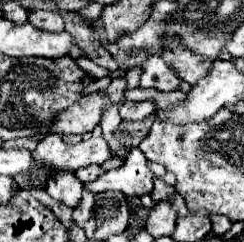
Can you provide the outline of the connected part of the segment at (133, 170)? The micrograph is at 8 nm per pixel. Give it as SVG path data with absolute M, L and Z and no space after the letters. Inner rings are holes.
M132 147L122 167L102 173L94 183L86 183L84 189L94 191L94 195L116 189L128 197L140 197L152 191L152 181L154 173L148 169L148 159L138 147Z

